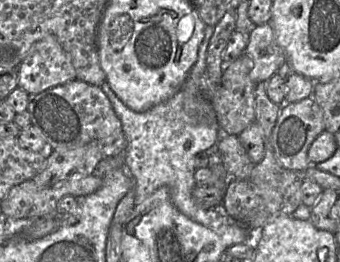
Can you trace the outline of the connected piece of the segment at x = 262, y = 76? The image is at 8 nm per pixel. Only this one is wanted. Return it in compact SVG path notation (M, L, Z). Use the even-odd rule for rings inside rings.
M270 23L257 25L248 34L248 44L244 54L251 59L250 77L255 84L266 82L276 75L286 61Z

